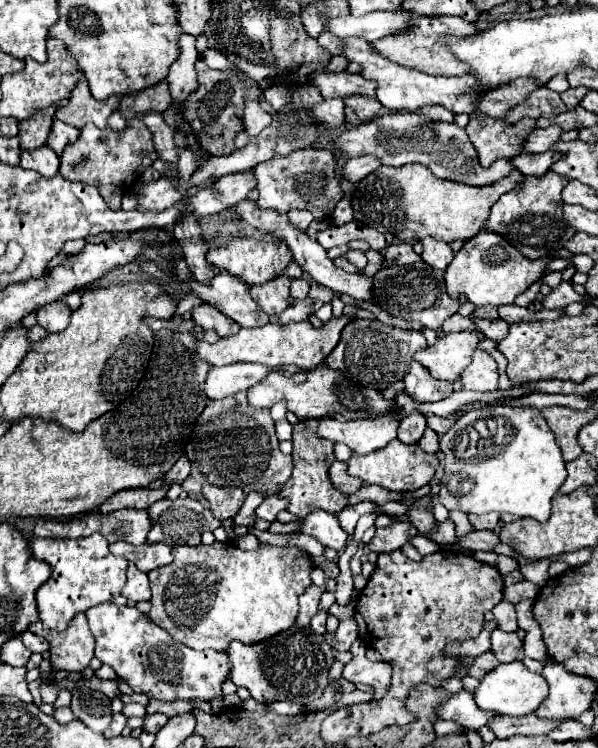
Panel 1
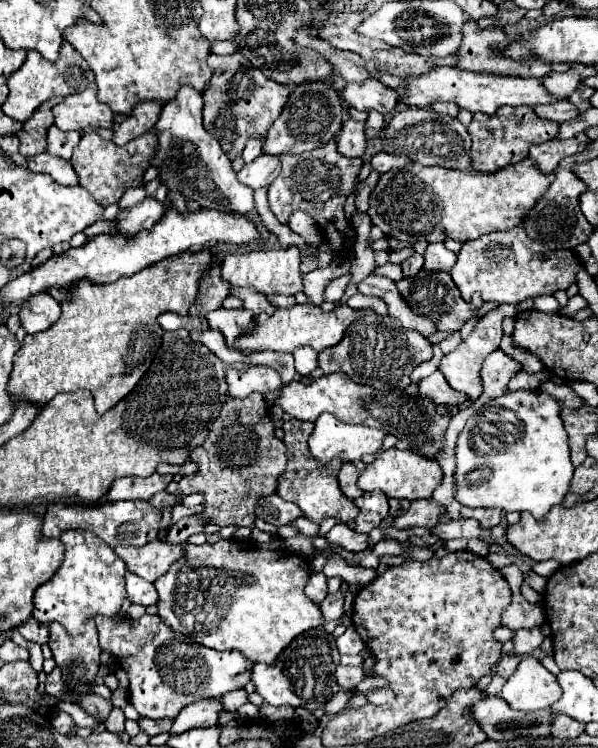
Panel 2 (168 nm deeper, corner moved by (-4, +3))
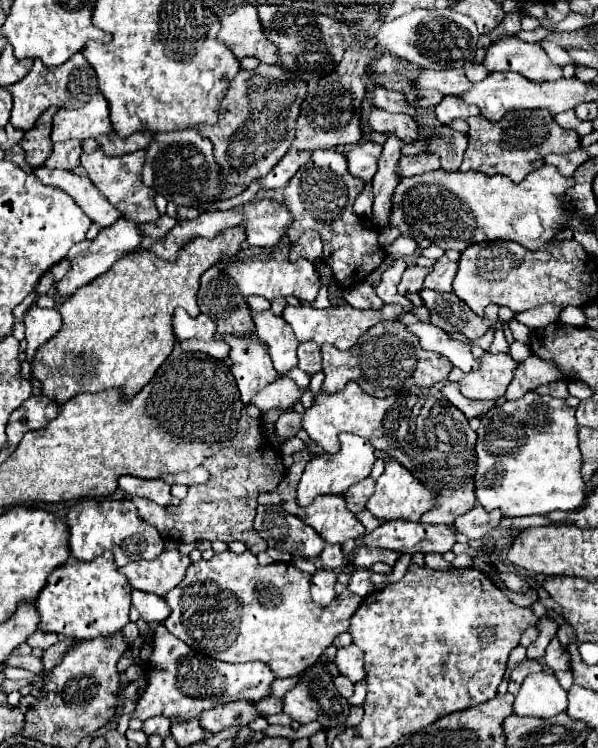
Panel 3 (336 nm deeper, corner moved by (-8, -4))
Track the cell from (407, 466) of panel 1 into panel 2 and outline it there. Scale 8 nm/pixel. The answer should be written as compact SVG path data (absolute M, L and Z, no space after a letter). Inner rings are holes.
M389 447L381 453L377 453L375 461L365 465L365 469L359 475L359 487L363 491L383 491L387 497L397 497L397 499L425 499L431 497L435 487L441 483L441 465L437 461L431 461L429 457L417 453L417 451L399 451L397 447Z

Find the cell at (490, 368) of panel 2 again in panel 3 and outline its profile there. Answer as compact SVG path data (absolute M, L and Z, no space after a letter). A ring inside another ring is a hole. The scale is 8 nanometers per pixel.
M531 354L515 370L515 378L509 384L505 398L507 400L519 400L521 396L525 396L527 392L535 390L537 386L551 384L555 380L563 380L563 374L555 368L555 364L551 364L551 360L541 360L539 356Z

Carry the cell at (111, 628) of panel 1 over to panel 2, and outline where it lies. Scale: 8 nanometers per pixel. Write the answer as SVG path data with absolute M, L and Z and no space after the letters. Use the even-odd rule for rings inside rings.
M119 613L111 617L97 615L95 625L101 649L115 655L121 667L129 673L129 701L141 717L175 719L189 703L225 695L249 683L253 663L241 653L213 651L195 643L187 635L177 635L159 619L159 615L145 613L139 619L121 617Z

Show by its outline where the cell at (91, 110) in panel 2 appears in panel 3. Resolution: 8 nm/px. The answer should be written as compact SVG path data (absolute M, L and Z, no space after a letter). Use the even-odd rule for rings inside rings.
M95 94L85 106L75 110L59 110L53 116L53 142L65 142L71 138L97 138L101 134L111 132L109 120L109 104L101 94Z

